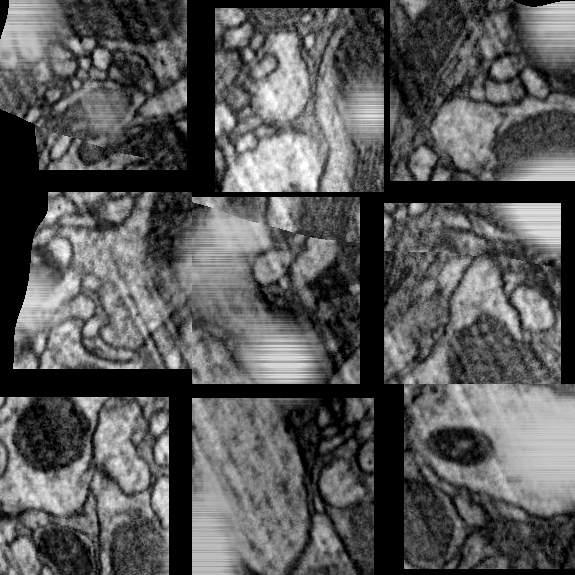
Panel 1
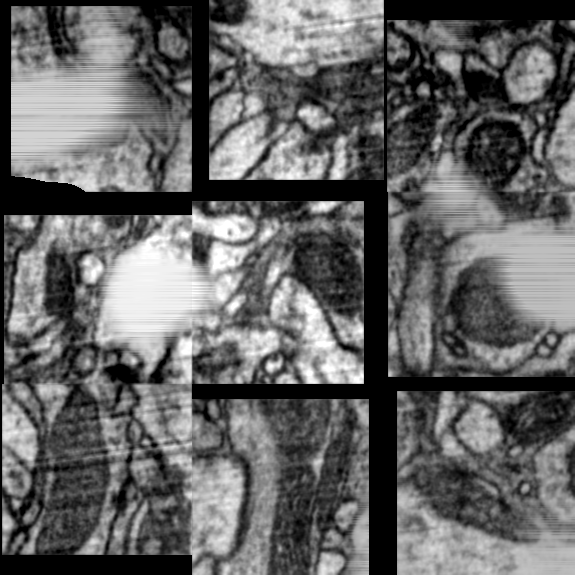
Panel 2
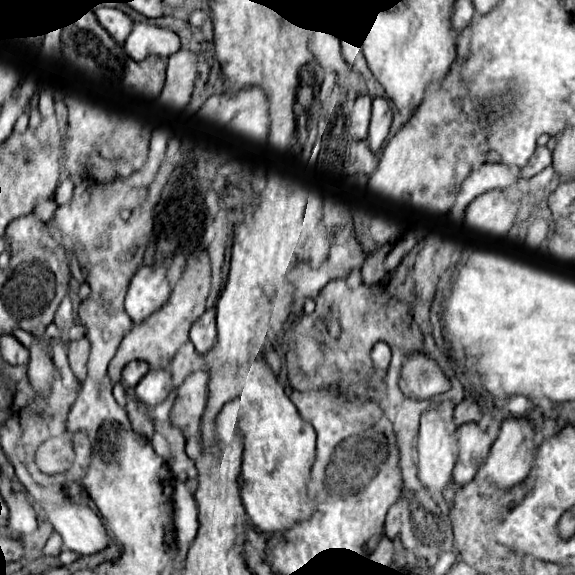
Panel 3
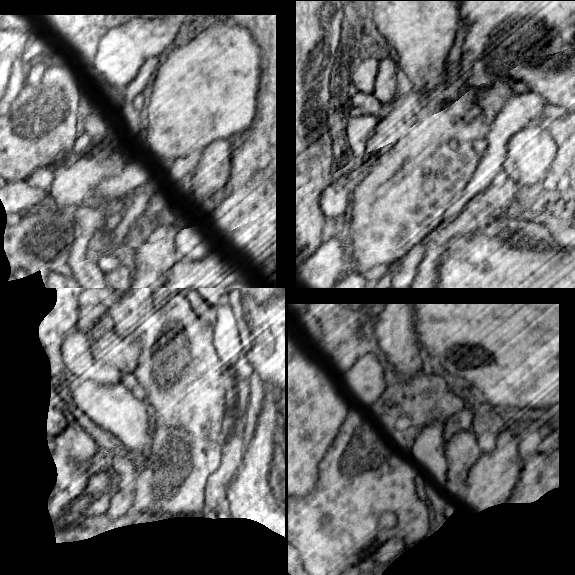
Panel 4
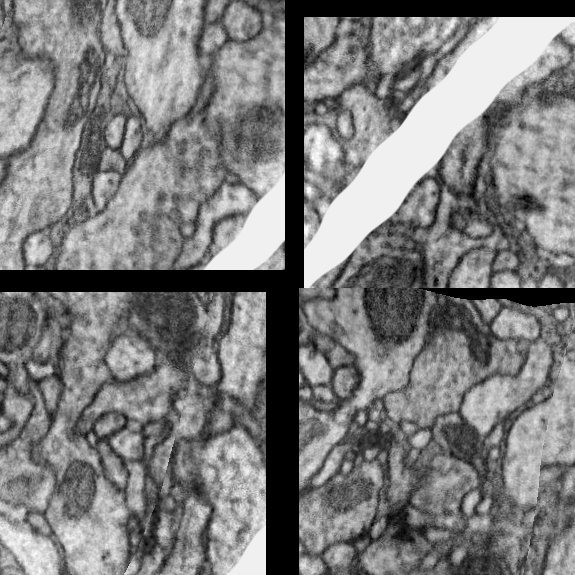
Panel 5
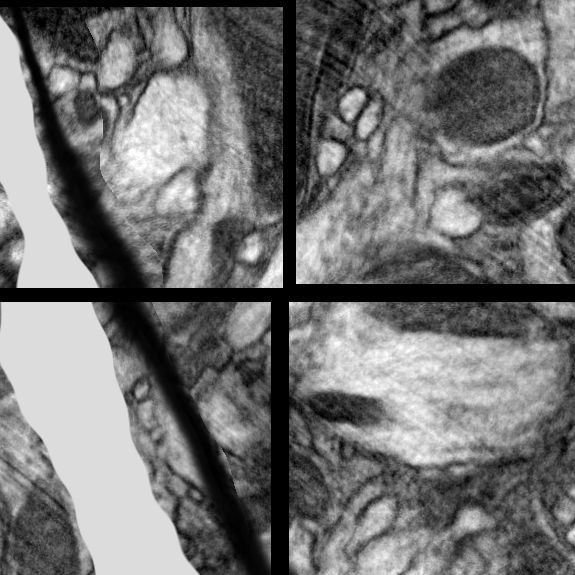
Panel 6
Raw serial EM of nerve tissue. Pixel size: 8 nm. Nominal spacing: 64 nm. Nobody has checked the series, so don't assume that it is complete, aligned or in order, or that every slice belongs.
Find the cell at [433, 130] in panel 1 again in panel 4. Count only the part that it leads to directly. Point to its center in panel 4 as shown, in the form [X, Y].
[522, 22]

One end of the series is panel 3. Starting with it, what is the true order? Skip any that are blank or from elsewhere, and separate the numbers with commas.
3, 5, 4, 2, 6, 1

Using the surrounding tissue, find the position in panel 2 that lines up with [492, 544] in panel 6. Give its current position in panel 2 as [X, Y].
[332, 145]

